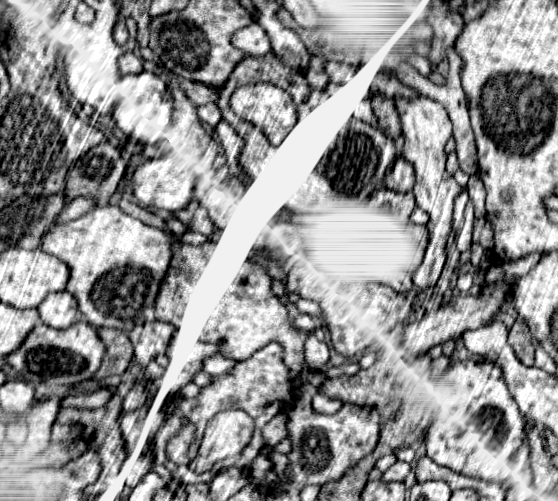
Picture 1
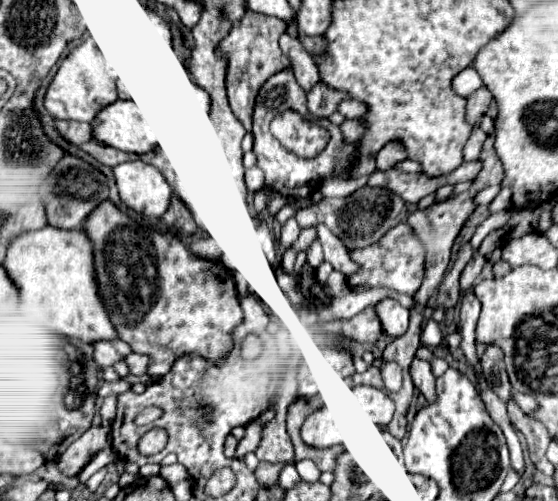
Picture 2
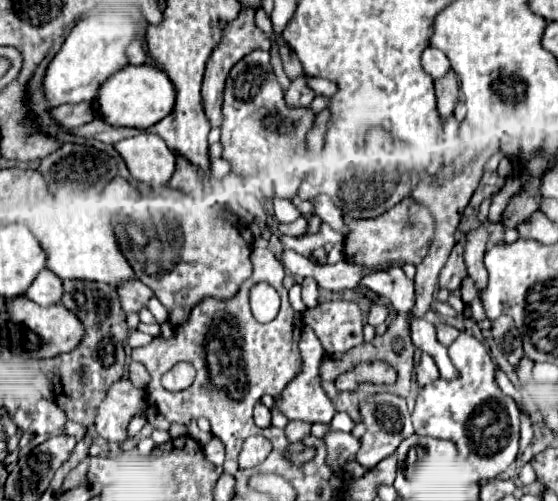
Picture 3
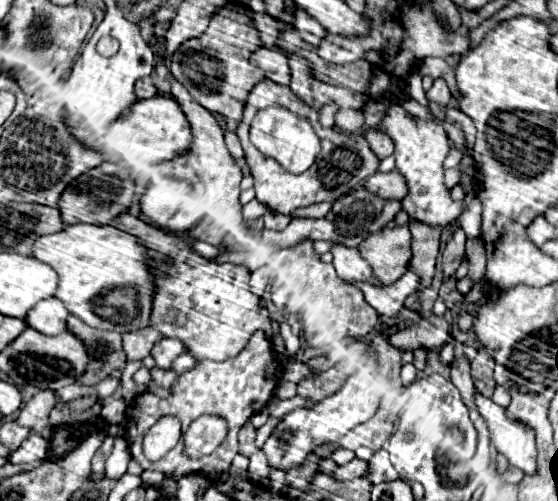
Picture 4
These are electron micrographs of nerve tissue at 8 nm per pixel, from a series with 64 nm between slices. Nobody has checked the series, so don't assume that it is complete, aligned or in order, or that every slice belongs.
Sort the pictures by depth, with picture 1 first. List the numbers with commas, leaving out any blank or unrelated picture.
1, 4, 2, 3

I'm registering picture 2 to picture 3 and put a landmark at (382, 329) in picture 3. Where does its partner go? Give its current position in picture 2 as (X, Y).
(375, 363)

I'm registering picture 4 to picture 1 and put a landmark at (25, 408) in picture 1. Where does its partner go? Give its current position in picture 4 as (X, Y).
(20, 410)

